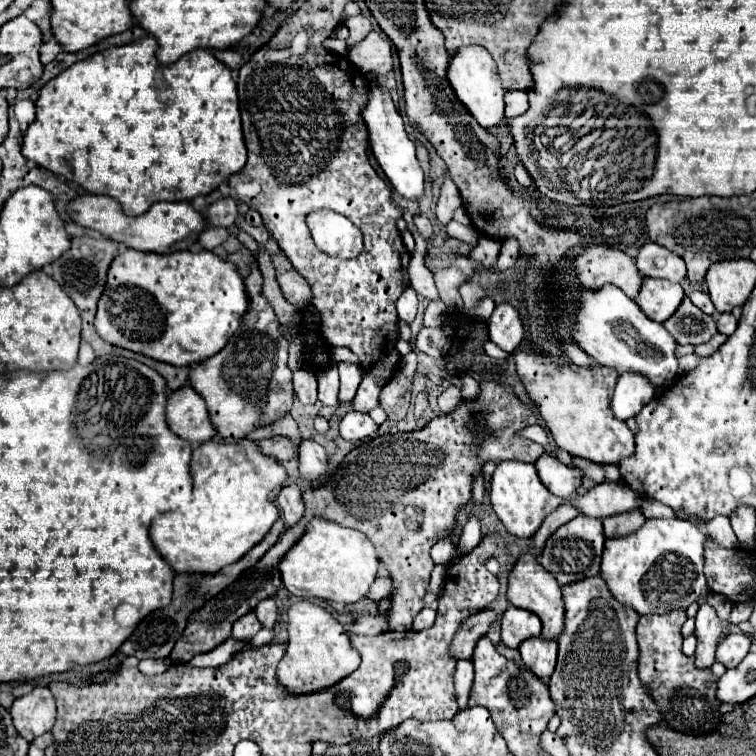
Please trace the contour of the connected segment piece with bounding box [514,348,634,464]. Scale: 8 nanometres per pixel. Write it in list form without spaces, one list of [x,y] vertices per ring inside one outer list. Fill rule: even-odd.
[[[518,348],[514,358],[516,372],[530,400],[562,450],[598,464],[618,464],[634,452],[634,432],[626,422],[618,422],[610,414],[610,398],[618,380],[616,370],[600,366],[598,362],[594,362],[592,368],[580,368],[572,362],[550,362],[528,348]]]

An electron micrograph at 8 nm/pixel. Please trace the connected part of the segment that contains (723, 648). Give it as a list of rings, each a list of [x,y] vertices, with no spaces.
[[[736,632],[736,634],[728,634],[720,644],[718,644],[718,650],[716,650],[716,660],[720,664],[724,664],[726,668],[736,668],[742,658],[748,654],[750,650],[750,644],[752,644],[752,638],[742,634],[742,632]]]

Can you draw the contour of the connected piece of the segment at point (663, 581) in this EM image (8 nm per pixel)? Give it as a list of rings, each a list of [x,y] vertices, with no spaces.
[[[718,516],[698,526],[680,518],[650,518],[634,534],[606,540],[600,576],[608,582],[610,592],[620,604],[642,616],[686,610],[694,600],[698,600],[698,596],[708,594],[702,572],[706,538],[712,538],[726,548],[738,544],[728,516]]]

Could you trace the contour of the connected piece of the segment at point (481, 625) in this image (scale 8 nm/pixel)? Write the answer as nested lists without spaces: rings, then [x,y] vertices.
[[[482,610],[478,614],[472,614],[462,622],[458,628],[458,634],[454,634],[454,642],[450,642],[450,652],[456,660],[468,660],[472,658],[472,652],[476,648],[476,642],[490,630],[490,624],[494,622],[496,612]]]

